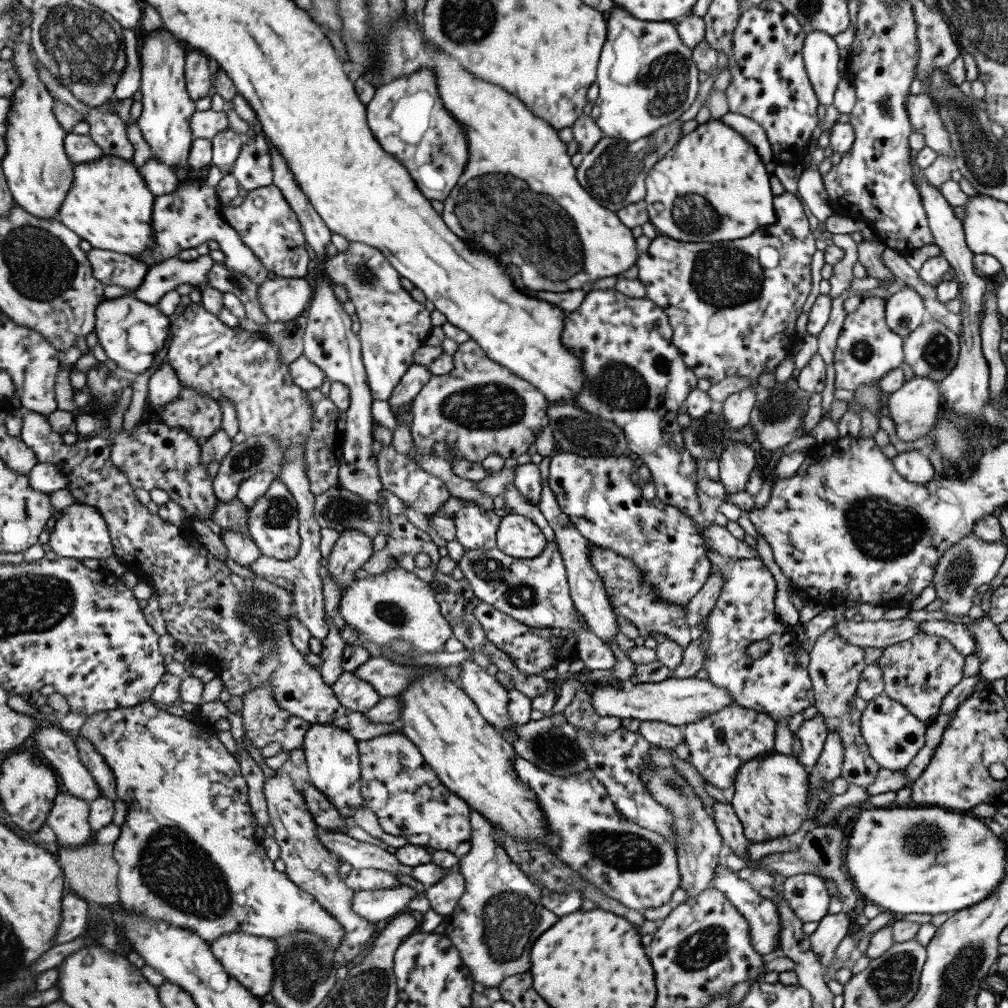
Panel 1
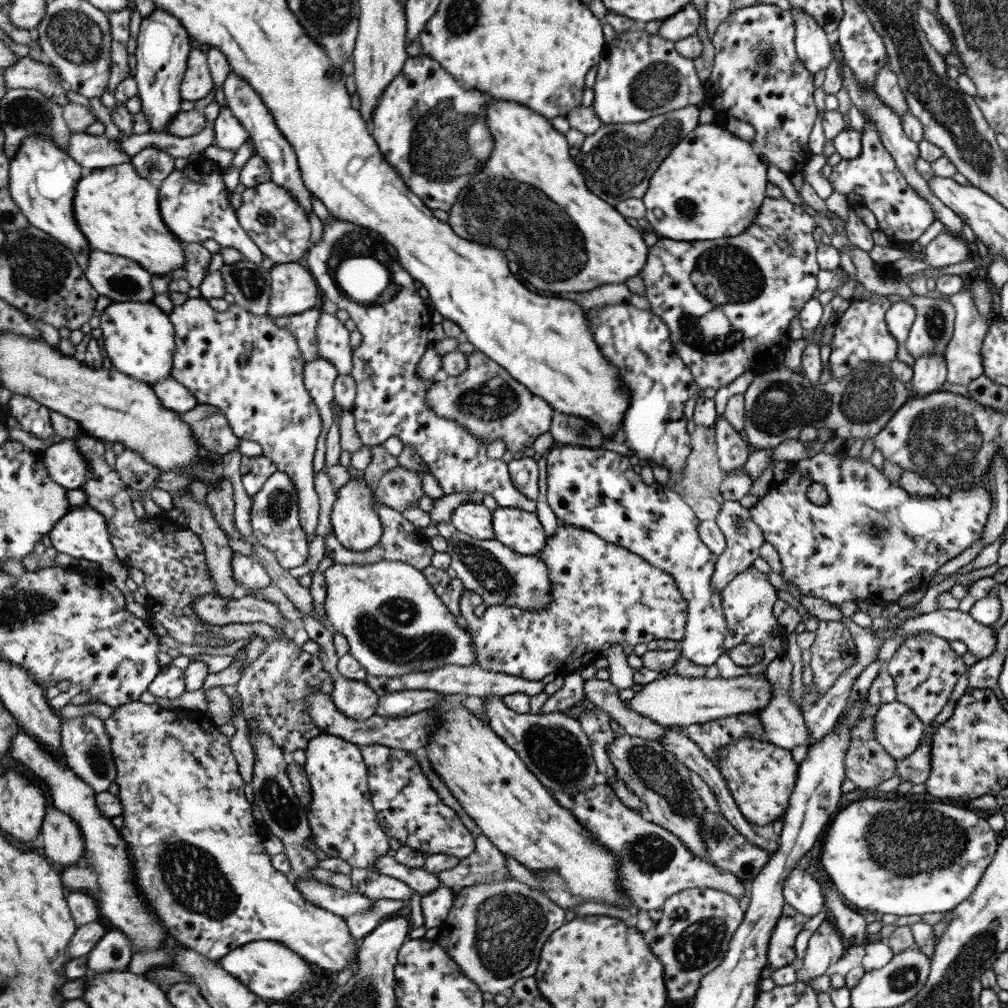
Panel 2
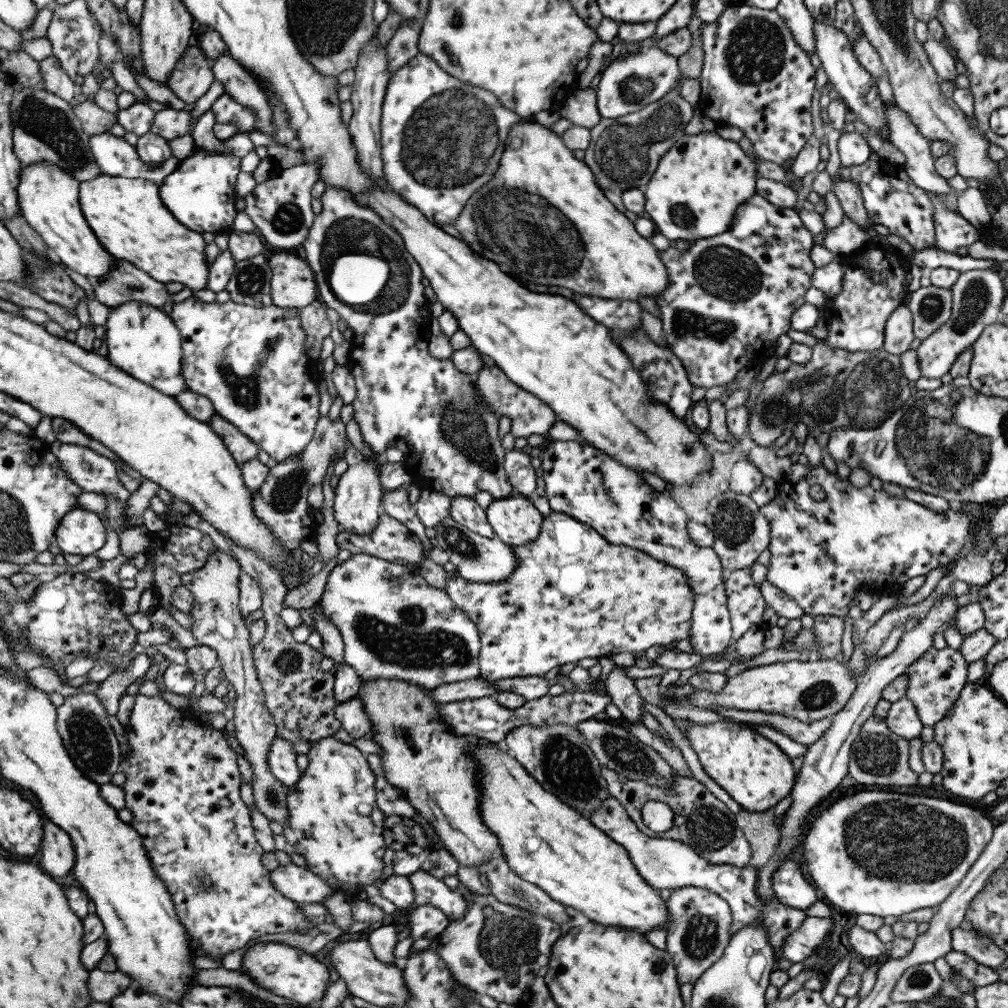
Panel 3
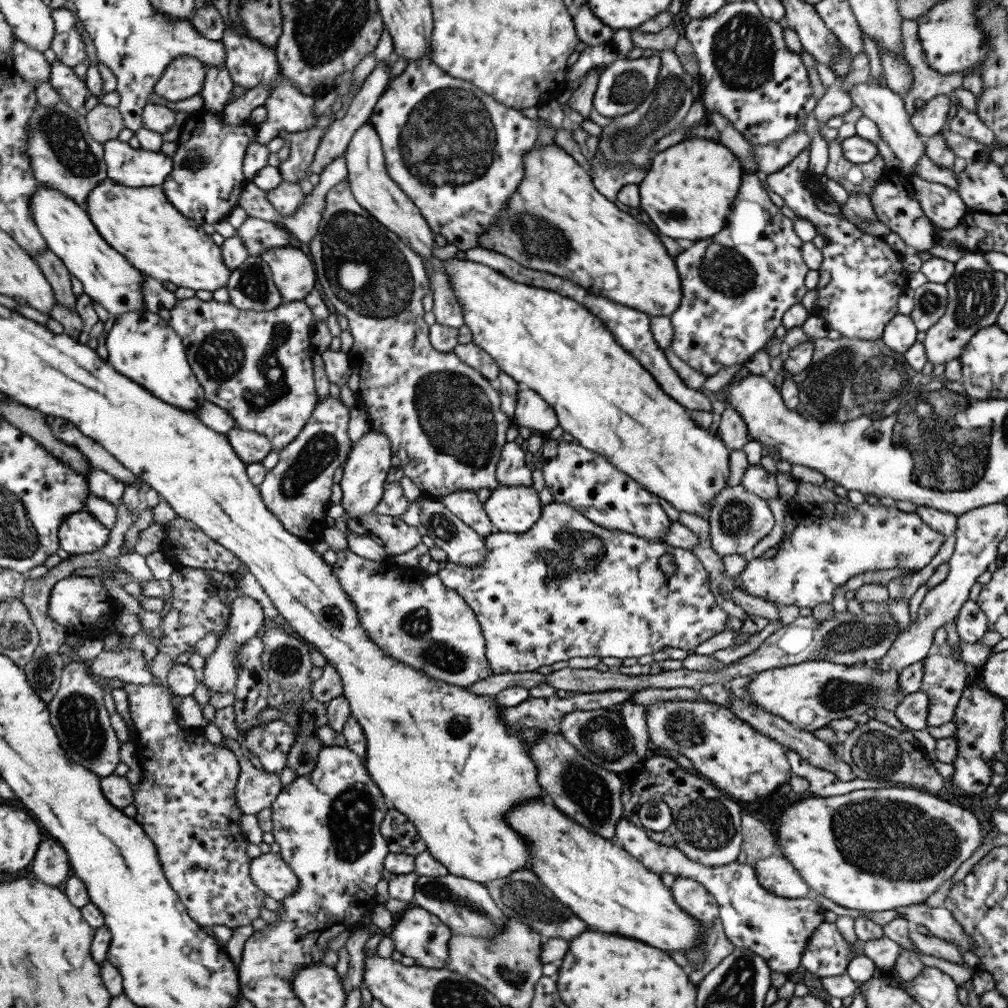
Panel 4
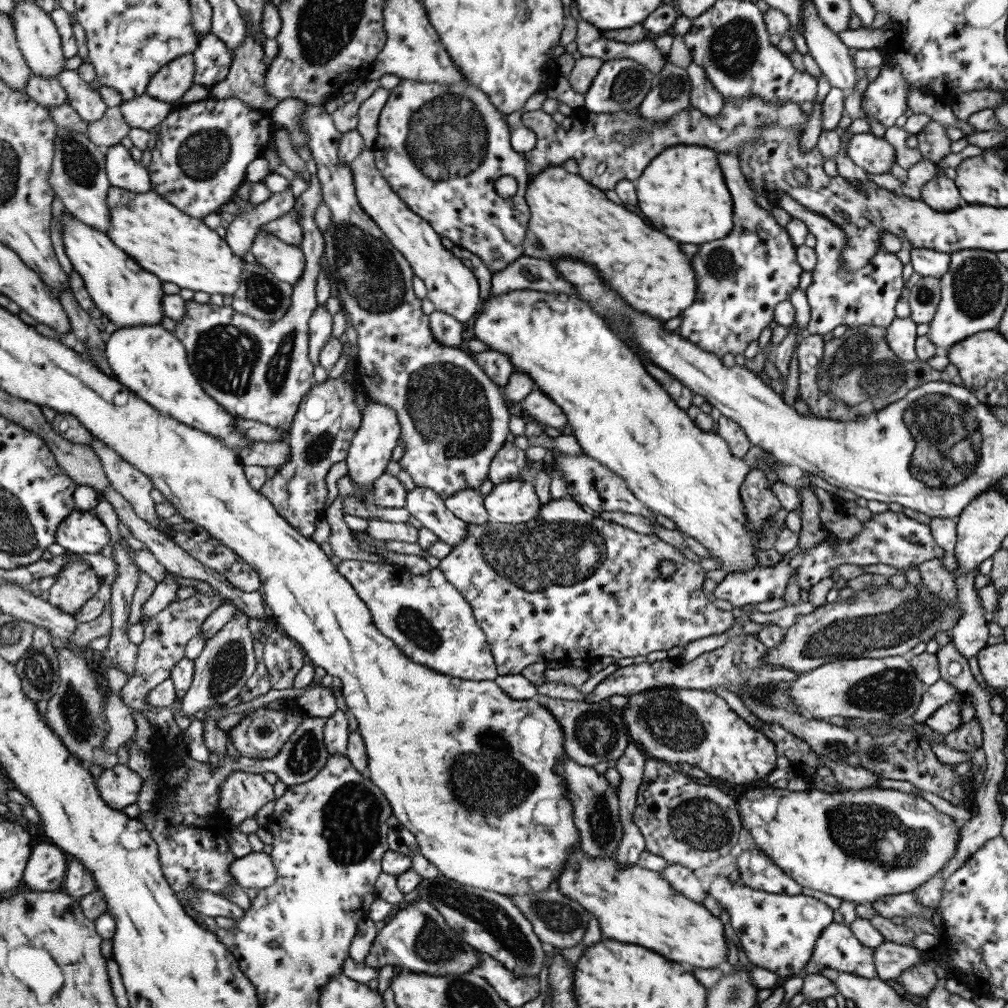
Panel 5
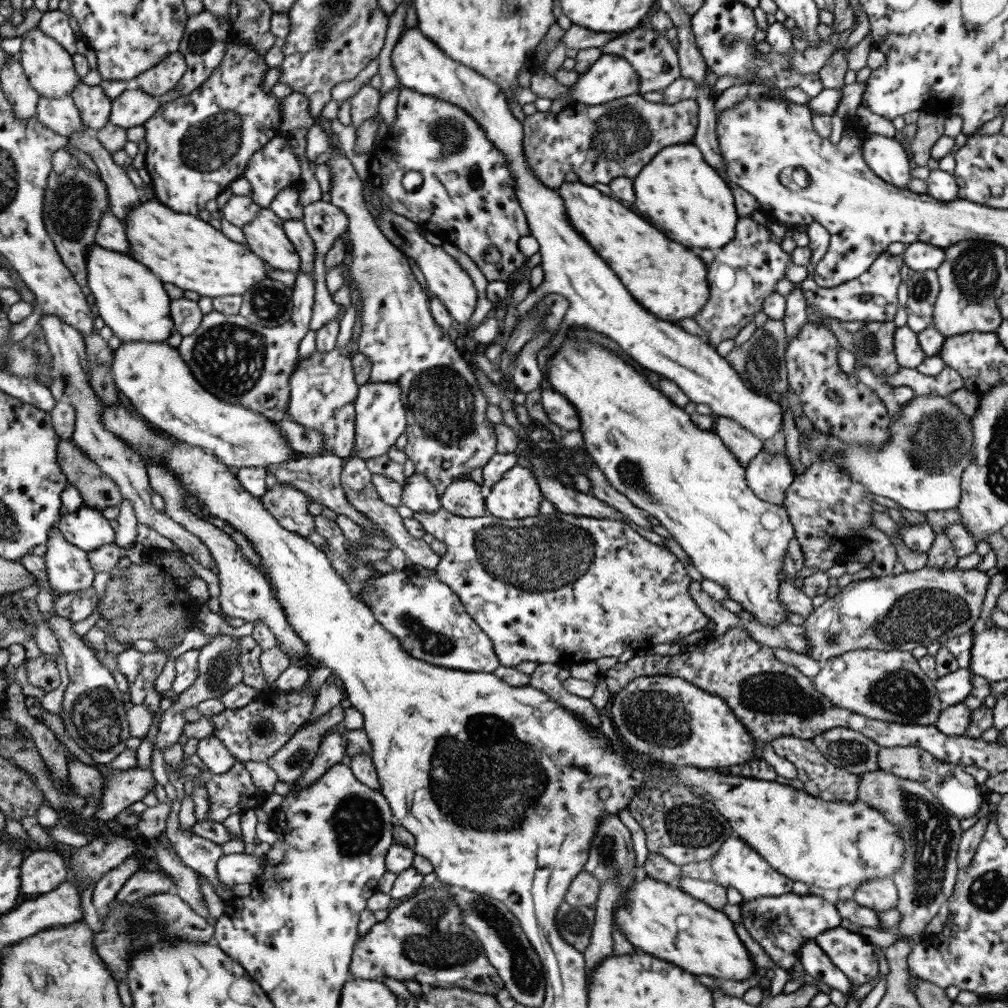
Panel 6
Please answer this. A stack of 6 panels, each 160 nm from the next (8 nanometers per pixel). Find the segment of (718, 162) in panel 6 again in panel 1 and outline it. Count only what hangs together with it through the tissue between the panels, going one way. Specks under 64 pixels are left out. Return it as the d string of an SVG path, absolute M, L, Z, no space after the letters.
M783 190L781 194L774 195L772 205L773 212L775 213L775 222L756 228L745 238L738 238L734 241L695 241L688 243L657 234L650 240L647 250L639 254L634 262L638 280L645 289L644 298L651 299L651 302L654 302L667 315L668 324L672 328L673 346L679 352L678 356L681 357L681 361L693 372L697 379L707 378L711 385L731 376L739 376L741 378L749 378L752 381L751 389L754 389L756 386L759 386L759 383L757 383L759 375L770 371L774 372L778 364L789 356L792 347L801 341L795 331L795 319L799 316L801 306L803 306L803 302L805 302L805 298L807 298L811 288L811 256L817 250L815 249L814 238L811 235L811 231L809 231L809 225L807 225L807 219L803 213L799 197Z

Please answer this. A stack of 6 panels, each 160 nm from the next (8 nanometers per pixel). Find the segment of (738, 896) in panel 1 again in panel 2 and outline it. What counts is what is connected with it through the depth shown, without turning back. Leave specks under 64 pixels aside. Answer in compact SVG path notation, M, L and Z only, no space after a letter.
M781 915L776 920L769 941L767 941L767 953L765 953L770 969L793 963L796 958L794 941L803 923L804 919L797 916Z

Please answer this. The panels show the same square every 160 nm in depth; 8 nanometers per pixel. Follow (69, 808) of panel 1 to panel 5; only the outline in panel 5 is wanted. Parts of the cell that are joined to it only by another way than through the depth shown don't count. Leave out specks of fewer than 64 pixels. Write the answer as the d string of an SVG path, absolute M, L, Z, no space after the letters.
M54 844L34 846L24 874L24 883L35 891L57 891L65 887L70 869L65 851Z

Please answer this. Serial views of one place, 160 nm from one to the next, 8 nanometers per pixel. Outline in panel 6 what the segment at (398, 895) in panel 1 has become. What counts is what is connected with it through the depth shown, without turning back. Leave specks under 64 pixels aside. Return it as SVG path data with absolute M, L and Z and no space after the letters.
M244 853L224 854L219 857L219 883L229 887L236 884L254 885L263 872L264 859Z

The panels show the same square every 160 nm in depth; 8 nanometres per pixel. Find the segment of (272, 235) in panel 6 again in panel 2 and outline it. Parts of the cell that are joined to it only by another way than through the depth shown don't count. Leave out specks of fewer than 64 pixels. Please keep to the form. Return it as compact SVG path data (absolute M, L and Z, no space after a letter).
M302 262L273 263L267 314L273 318L294 315L318 306L317 286Z

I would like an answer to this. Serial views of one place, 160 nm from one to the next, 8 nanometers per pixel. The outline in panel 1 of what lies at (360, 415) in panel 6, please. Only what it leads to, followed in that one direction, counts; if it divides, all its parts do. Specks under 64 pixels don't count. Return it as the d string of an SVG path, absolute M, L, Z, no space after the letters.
M345 529L336 534L336 541L333 548L327 557L327 570L329 572L329 580L333 580L340 590L346 589L350 582L353 582L356 578L353 578L353 572L359 570L360 566L368 560L368 558L375 554L371 549L371 538L369 538L364 532L357 529Z

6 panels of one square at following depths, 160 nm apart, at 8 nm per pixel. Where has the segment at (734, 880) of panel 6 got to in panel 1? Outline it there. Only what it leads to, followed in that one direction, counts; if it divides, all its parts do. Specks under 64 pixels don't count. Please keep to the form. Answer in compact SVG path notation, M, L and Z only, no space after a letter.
M795 874L785 877L781 894L791 912L802 922L819 922L827 914L830 894L821 877Z

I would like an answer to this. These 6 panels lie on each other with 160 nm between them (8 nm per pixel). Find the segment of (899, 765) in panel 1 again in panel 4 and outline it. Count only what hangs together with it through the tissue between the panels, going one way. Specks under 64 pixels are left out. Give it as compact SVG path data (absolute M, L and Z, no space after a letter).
M917 691L904 695L900 703L895 707L894 715L897 720L912 730L926 728L926 714L928 711L928 696L924 692Z

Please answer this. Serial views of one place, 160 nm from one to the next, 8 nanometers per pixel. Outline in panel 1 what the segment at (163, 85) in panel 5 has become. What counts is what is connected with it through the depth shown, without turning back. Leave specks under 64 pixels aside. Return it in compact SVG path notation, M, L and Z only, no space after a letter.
M190 49L186 60L186 79L194 101L209 96L211 86L214 86L214 68L215 65L207 54Z

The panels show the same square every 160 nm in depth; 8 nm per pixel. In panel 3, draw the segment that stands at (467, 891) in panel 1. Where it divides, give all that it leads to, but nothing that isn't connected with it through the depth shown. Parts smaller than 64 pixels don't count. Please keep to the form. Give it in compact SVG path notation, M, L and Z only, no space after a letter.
M490 894L474 895L464 916L448 921L432 948L458 984L478 995L487 994L497 1003L514 1006L539 968L548 963L551 945L559 936L559 924L543 914L503 904Z

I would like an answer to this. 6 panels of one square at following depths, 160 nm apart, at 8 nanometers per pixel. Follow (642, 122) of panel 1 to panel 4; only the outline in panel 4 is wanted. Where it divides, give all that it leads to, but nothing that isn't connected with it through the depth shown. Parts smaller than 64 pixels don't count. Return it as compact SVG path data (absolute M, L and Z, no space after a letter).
M648 52L633 59L620 56L612 60L598 74L598 81L592 98L592 108L595 108L597 114L606 117L621 116L635 110L635 107L641 104L646 94L649 94L655 86L659 65L660 58L657 52Z

